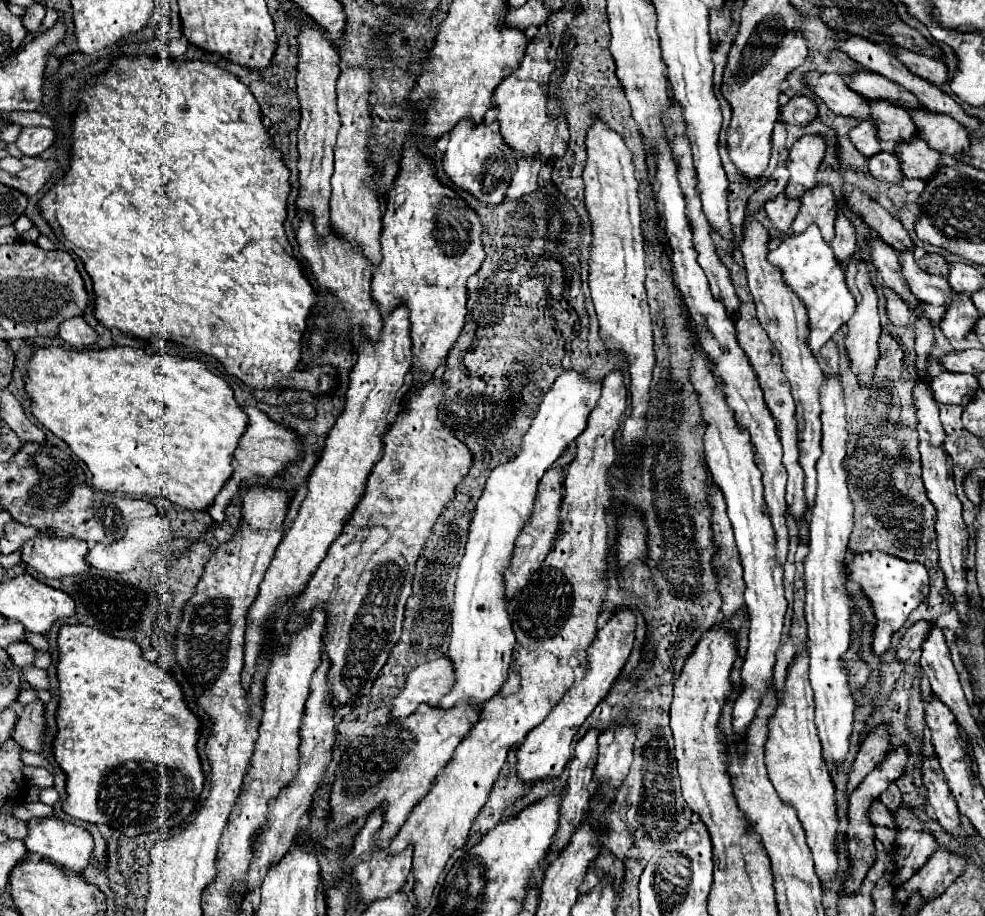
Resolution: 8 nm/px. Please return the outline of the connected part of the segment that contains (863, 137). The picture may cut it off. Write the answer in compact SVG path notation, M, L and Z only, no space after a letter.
M863 121L857 127L849 131L849 139L855 145L857 151L861 151L865 157L871 157L881 151L881 143L877 139L877 127L871 121Z

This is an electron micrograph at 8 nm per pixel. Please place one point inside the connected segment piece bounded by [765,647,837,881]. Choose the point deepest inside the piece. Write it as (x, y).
(794, 763)

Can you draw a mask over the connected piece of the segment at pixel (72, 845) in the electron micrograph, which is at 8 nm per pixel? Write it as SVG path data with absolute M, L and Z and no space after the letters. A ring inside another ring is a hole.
M41 817L41 819L29 819L27 821L27 839L23 839L25 849L29 853L39 853L41 857L49 859L51 863L69 867L77 873L85 869L93 855L93 837L83 829L73 823L63 823L55 817Z

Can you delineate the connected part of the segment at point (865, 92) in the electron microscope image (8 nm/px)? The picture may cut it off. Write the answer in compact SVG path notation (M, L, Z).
M857 71L847 77L847 85L851 91L863 95L865 99L889 99L901 107L915 109L919 105L917 97L905 89L901 89L897 83L885 79L883 75L875 75L871 71Z

